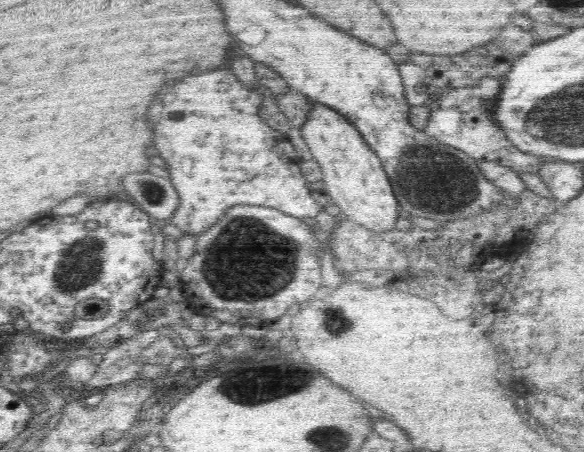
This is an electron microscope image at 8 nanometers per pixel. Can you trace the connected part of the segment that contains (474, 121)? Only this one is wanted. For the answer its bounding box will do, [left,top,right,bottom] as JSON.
[422,75,548,173]

